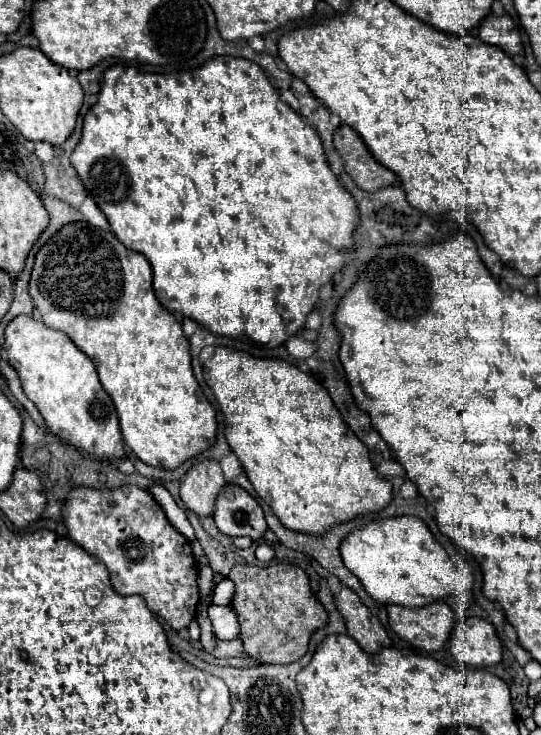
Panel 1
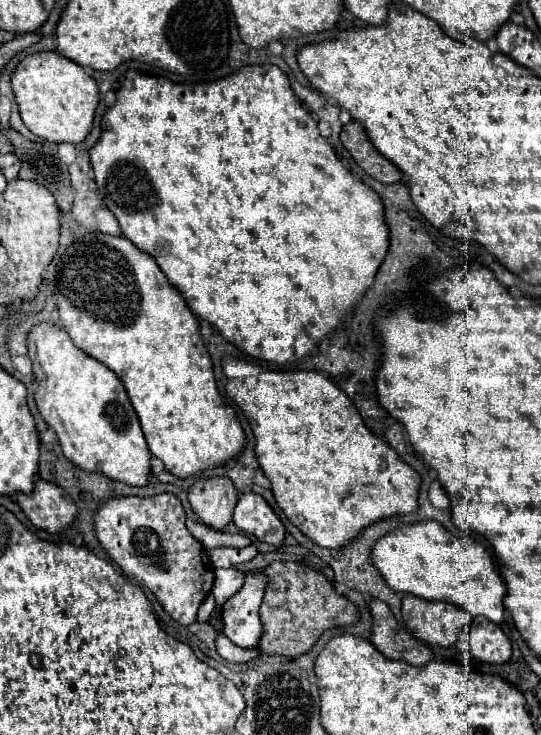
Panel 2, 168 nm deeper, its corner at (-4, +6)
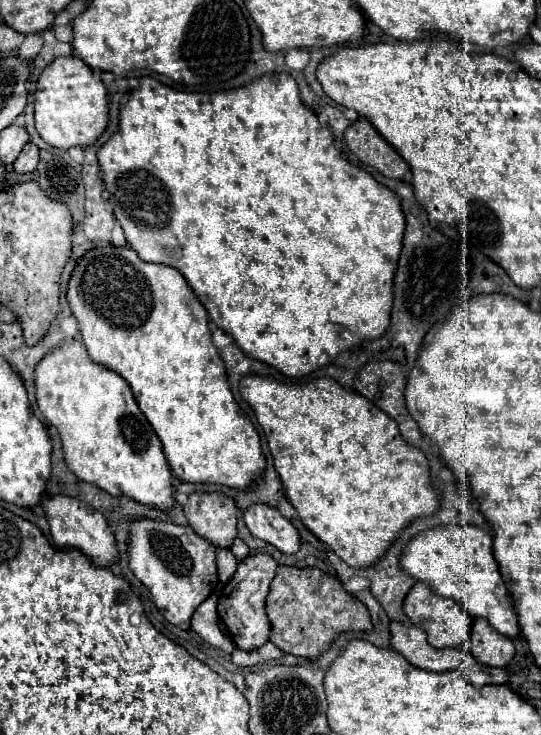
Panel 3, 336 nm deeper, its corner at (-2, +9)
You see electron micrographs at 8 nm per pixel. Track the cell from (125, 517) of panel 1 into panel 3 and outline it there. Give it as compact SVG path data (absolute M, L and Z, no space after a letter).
M134 518L128 532L128 564L134 576L152 592L158 610L168 622L190 628L194 610L214 592L218 584L214 544L198 536L192 526L178 526L168 520Z

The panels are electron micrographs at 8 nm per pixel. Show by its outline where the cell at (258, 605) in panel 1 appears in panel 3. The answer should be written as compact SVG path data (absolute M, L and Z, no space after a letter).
M280 566L270 584L266 600L266 616L270 620L270 642L284 654L302 658L320 656L336 634L354 630L372 630L368 608L352 594L348 594L340 580L318 568L288 568Z

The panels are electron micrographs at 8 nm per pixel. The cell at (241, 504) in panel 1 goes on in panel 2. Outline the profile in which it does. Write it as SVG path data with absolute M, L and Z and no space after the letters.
M252 491L240 495L238 505L234 509L234 523L242 531L252 533L258 541L264 541L270 545L284 543L284 537L286 537L284 523L272 511L272 507L264 501L264 497Z

